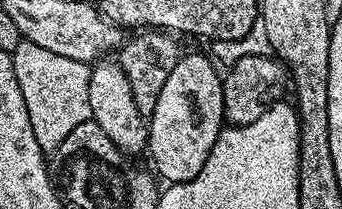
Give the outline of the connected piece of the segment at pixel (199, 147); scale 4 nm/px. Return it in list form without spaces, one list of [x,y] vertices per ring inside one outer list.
[[[200,54],[181,55],[173,71],[166,78],[158,100],[150,111],[147,153],[157,163],[155,173],[162,180],[164,178],[167,183],[194,181],[203,172],[213,146],[219,141],[225,116],[224,86],[221,74],[219,75],[215,66]]]

